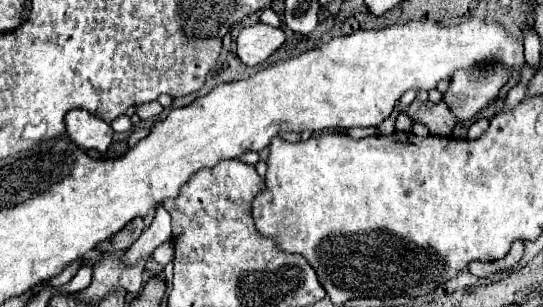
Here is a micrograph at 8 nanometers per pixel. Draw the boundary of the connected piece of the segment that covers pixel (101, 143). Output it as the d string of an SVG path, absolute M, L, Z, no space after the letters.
M76 108L76 110L70 110L66 116L66 134L80 148L86 148L86 150L94 148L100 154L104 154L112 142L114 130L110 128L110 124L90 114L88 110Z

